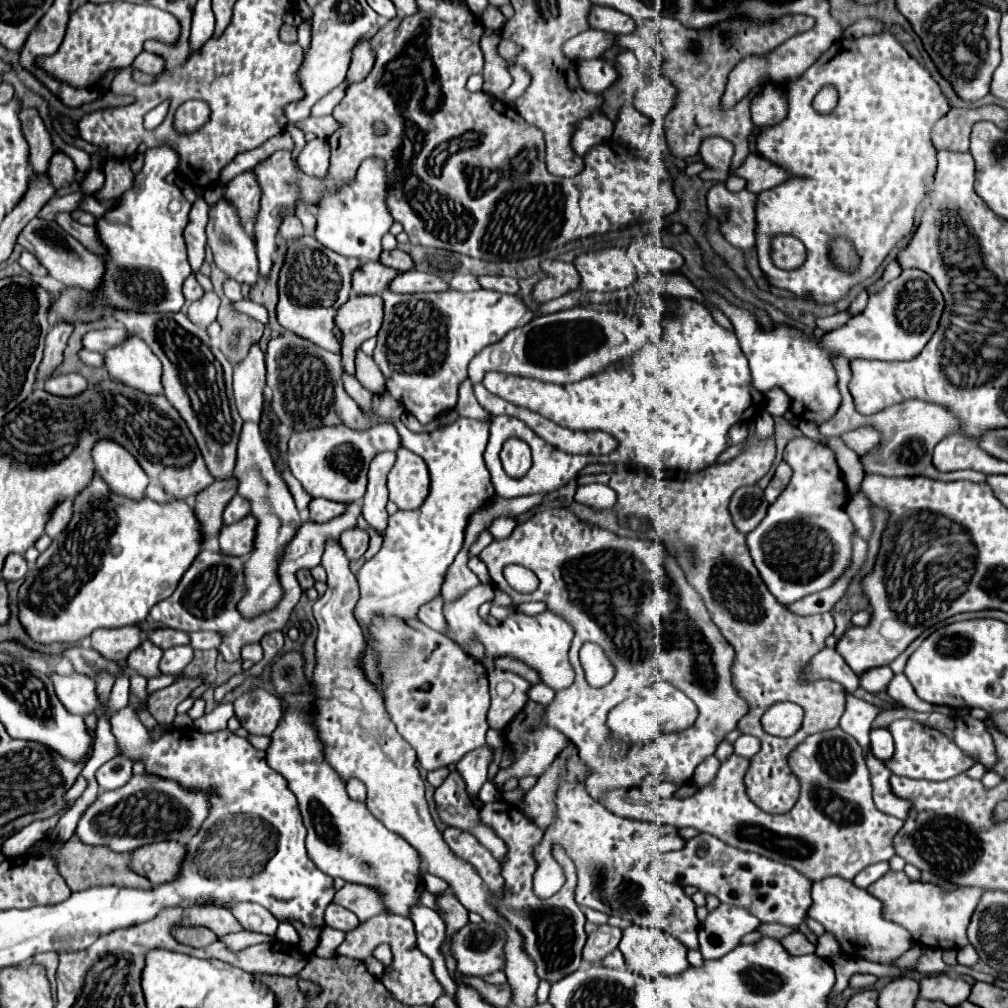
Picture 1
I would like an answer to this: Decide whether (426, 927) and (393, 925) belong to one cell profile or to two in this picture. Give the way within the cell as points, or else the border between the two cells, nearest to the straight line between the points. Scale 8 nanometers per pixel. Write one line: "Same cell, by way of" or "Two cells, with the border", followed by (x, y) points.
Two cells, with the border (409, 917), (413, 920), (415, 926), (418, 948), (432, 959), (434, 974), (439, 979), (440, 984), (443, 984), (445, 993)

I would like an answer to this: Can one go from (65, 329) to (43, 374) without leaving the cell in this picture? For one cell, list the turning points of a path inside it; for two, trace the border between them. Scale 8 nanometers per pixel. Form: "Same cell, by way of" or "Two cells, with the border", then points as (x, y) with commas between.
Same cell, by way of (58, 332)

